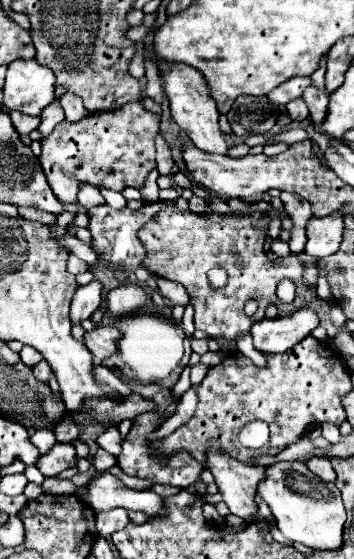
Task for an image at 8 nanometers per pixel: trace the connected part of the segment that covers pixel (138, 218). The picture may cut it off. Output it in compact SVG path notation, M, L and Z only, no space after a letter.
M173 202L145 204L141 210L129 210L129 208L113 210L107 204L91 208L89 210L89 222L91 222L89 230L93 234L93 250L97 252L97 256L101 260L107 260L113 270L135 270L135 268L139 268L143 258L145 258L145 248L143 248L141 240L137 238L137 232L149 218L153 218L153 214L157 214L165 206L173 206Z

